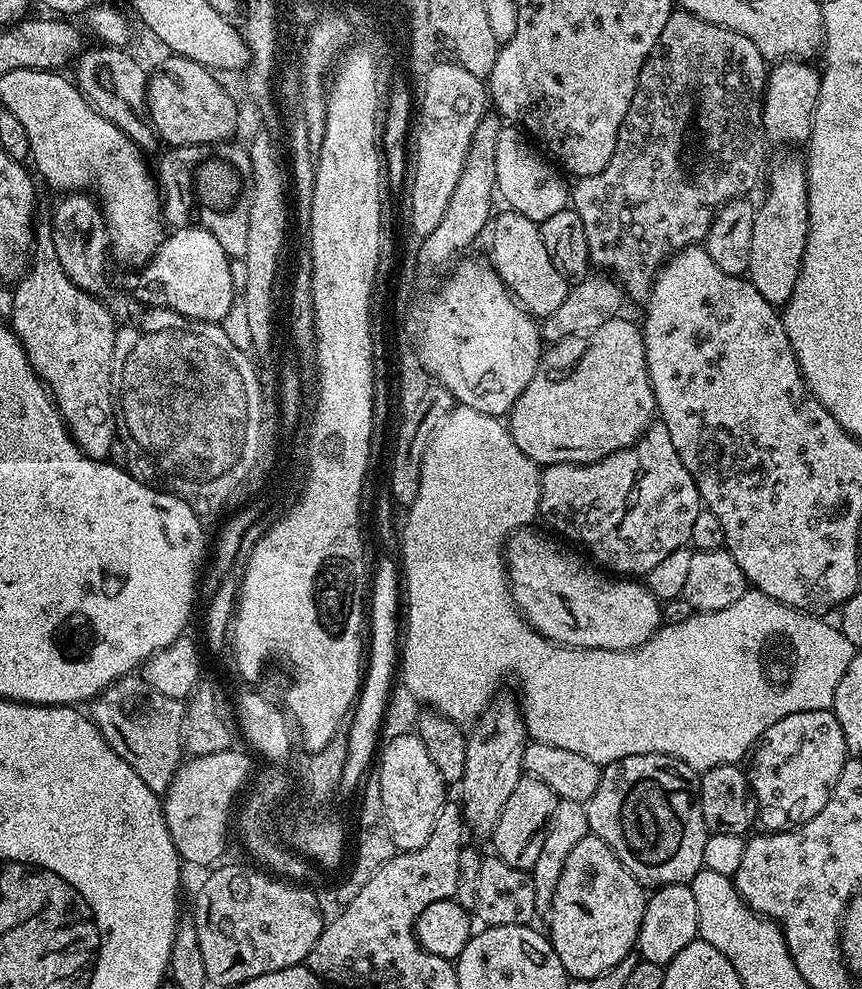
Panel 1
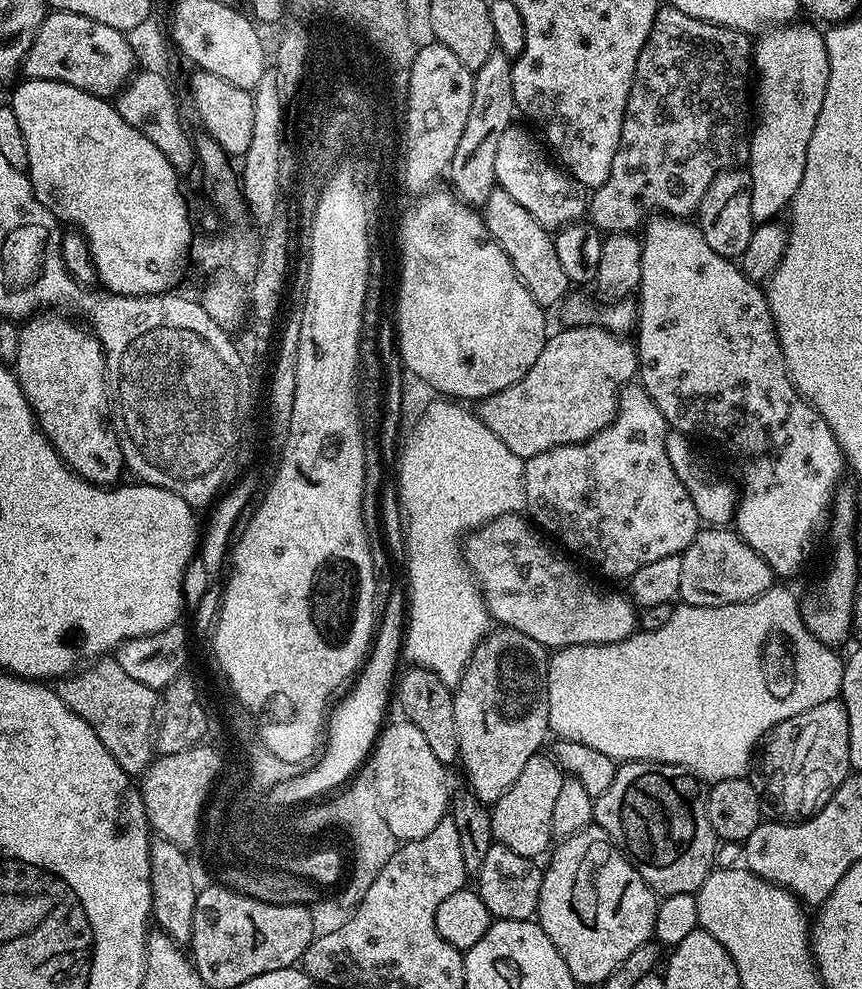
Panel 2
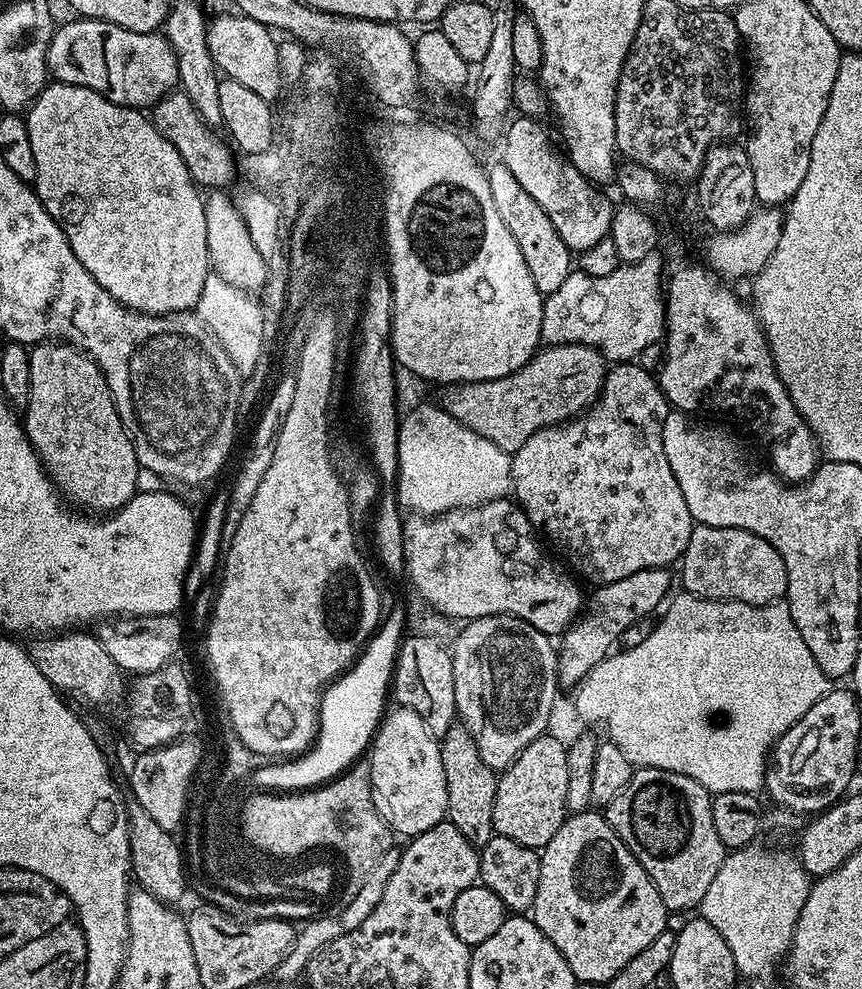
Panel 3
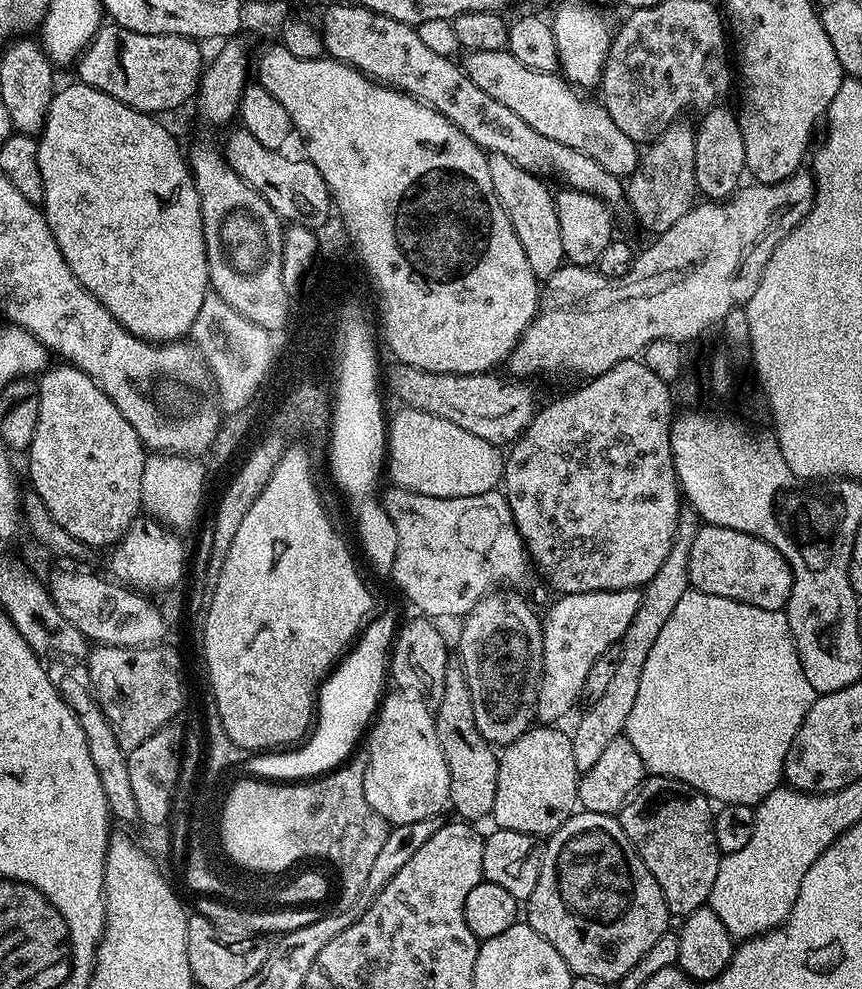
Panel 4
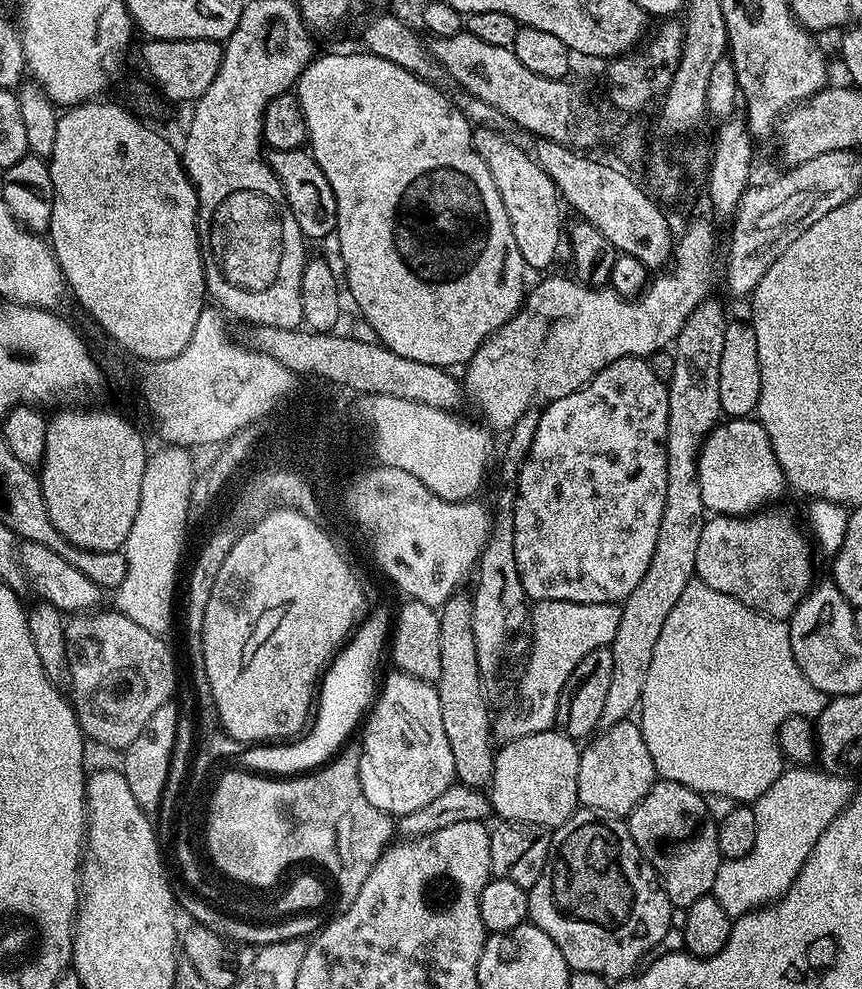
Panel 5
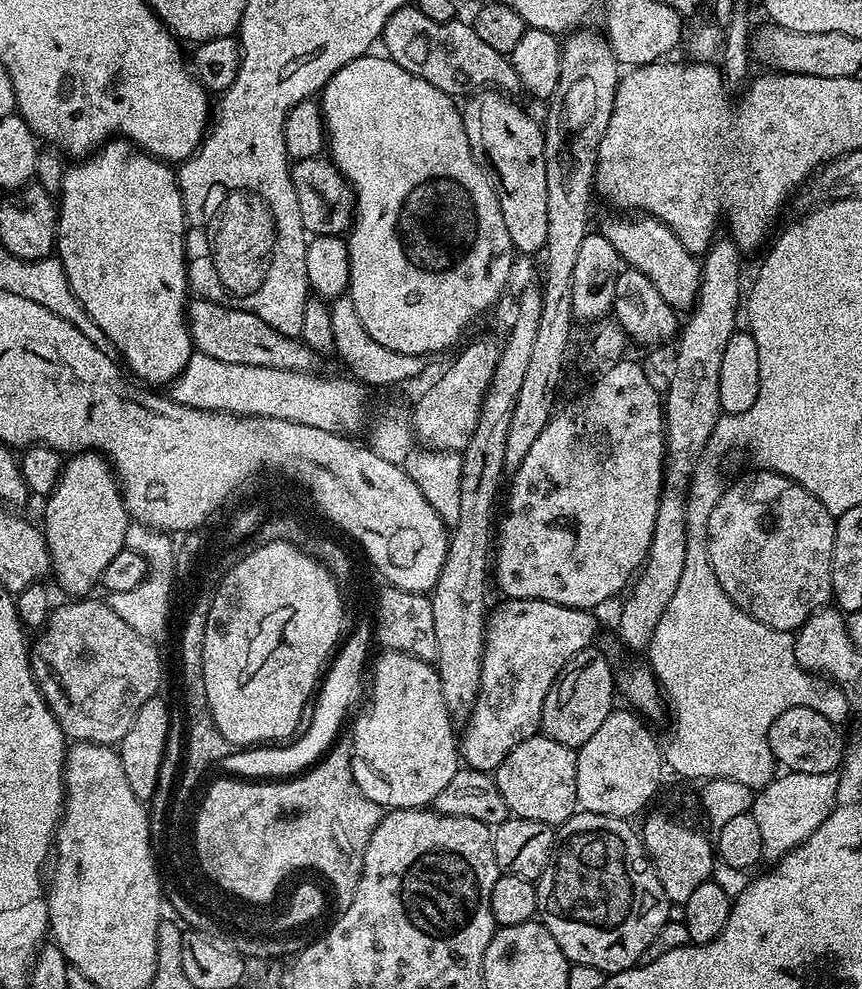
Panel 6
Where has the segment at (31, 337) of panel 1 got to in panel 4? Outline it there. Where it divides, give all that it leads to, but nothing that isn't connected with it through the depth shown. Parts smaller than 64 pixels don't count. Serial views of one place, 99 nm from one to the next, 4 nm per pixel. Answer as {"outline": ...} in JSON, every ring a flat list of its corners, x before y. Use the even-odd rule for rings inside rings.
{"outline":[[67,362,49,367,39,377,38,420,30,442,28,476,32,479,31,491,44,500,46,510,74,538,78,538,89,549,107,549,115,545,127,534,130,525,141,515,142,472,146,449,138,438,138,430,122,418,118,406,100,389,94,378,90,378,81,368,73,368]]}

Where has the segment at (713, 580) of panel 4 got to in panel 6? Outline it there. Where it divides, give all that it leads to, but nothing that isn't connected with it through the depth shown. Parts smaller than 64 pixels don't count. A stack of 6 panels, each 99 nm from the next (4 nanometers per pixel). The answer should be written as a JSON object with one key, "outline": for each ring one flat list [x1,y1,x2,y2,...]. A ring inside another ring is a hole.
{"outline":[[759,470,752,472,749,476,744,476,741,480,733,482,729,488,725,487,721,491,720,497,716,499,714,510,710,514,708,523,708,553,710,554,710,566,714,566,714,574,718,577,718,582,722,582,722,590,734,603,746,614,750,614,758,622,762,622,775,632,795,633,804,625,810,617,822,608,827,608,833,603,832,598,832,551,834,550,834,538,836,537,836,517,810,494,798,482,786,478,782,474,771,470]]}

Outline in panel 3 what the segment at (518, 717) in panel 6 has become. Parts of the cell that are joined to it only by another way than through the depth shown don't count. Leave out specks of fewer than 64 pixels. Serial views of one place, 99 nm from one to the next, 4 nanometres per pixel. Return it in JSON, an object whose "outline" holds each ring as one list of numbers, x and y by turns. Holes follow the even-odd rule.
{"outline":[[647,568,638,570,638,574,630,574,630,578,602,584,595,589,596,593,590,596,582,615,563,633,559,641,561,644,558,644,556,670,561,685,579,684,586,678,586,674,590,674,590,670,594,670,594,666,598,666,598,662,602,662,613,651,626,626,630,626,635,620,651,617,652,611,656,607,659,609,669,599,673,591,672,580,674,584,673,573,672,576,670,573,668,568]]}

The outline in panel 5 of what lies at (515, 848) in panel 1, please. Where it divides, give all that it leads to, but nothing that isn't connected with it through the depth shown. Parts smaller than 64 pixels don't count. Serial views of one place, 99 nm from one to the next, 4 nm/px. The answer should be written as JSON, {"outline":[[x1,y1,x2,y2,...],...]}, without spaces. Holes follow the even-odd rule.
{"outline":[[563,730,526,734,526,738,507,741,504,748,495,753,493,774,490,781,492,811,501,821,517,820,519,824,541,824,555,830,565,824,578,808,578,766,581,745]]}

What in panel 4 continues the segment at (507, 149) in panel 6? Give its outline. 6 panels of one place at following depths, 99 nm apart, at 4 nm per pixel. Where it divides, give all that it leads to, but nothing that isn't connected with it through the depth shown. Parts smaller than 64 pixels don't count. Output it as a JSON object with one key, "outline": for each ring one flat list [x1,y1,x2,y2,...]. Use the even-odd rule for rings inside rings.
{"outline":[[489,152,487,158,490,182,494,182,494,194,498,194,498,202,506,210,514,226,514,234,518,234,518,242,522,242,522,250,526,253,526,262,530,262,530,270,536,275,537,281,549,280,565,263,553,189,548,189,537,173,522,170,517,164,510,162,506,154]]}

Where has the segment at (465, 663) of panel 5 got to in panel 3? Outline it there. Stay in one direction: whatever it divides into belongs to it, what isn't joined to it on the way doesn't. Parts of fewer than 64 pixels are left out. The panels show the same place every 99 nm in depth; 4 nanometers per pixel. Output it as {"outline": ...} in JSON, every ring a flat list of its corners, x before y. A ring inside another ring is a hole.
{"outline":[[454,722,441,737,440,753,442,768,446,775,447,819,449,823,461,830,471,844,479,848,495,835,493,830,493,808,496,797,497,775,495,771,482,762,477,743,463,724]]}

